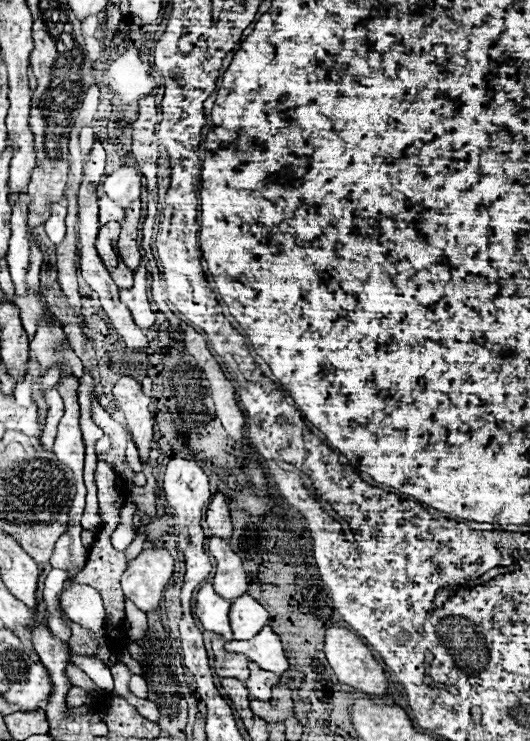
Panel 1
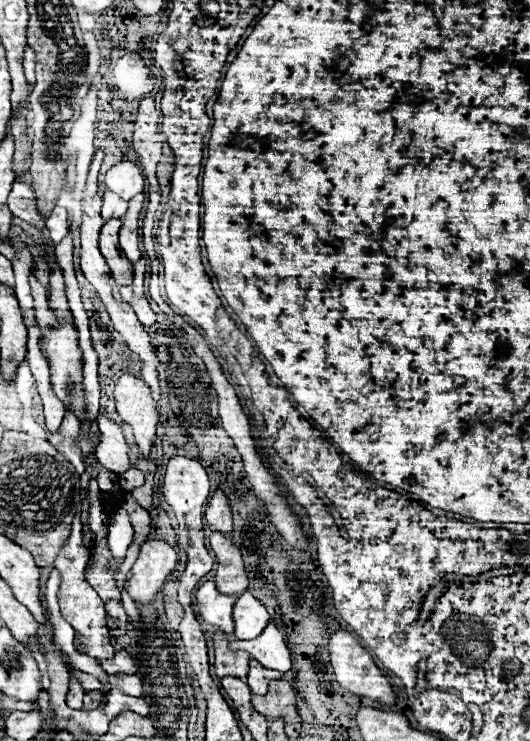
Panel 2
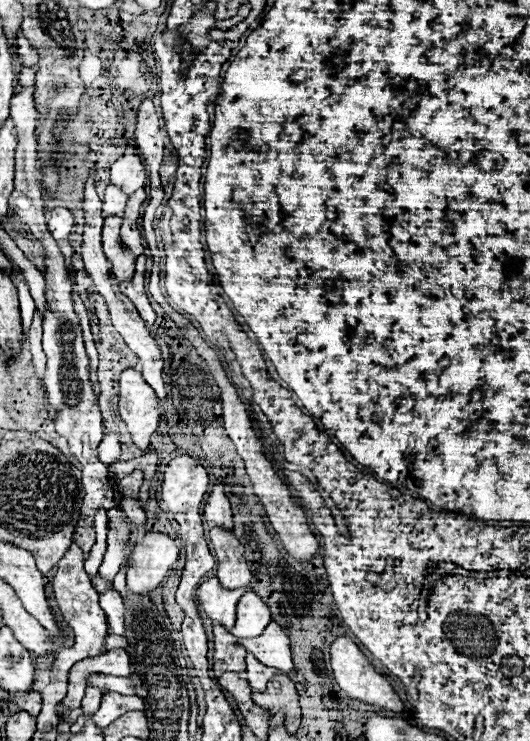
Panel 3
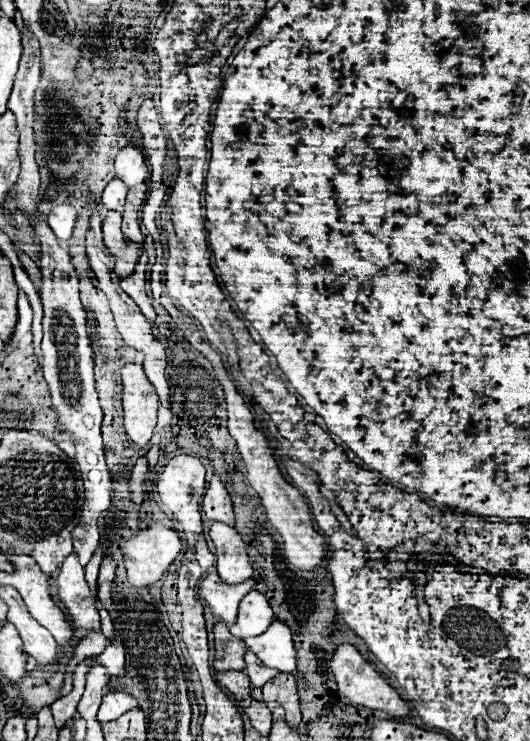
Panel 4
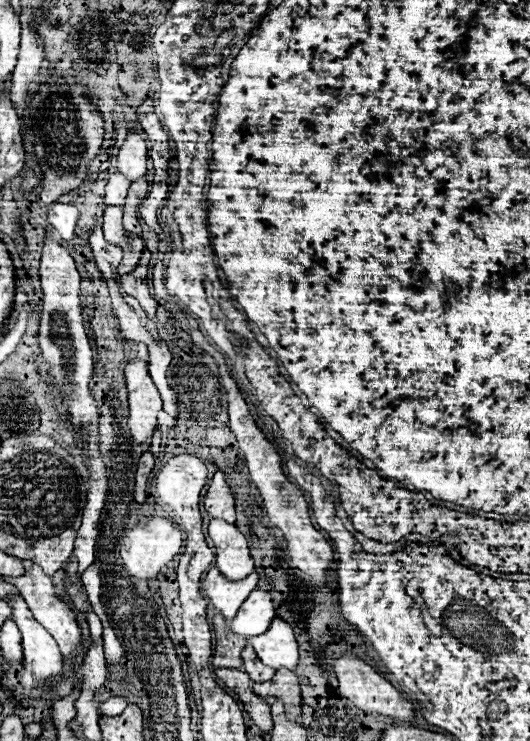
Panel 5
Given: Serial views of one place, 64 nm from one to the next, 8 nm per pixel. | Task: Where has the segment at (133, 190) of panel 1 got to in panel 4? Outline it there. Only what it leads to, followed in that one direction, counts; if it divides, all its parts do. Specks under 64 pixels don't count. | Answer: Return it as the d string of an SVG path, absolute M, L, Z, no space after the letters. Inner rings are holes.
M128 142L128 146L122 148L122 152L116 156L114 168L116 168L116 178L126 182L128 186L144 182L148 176L148 166L140 144Z

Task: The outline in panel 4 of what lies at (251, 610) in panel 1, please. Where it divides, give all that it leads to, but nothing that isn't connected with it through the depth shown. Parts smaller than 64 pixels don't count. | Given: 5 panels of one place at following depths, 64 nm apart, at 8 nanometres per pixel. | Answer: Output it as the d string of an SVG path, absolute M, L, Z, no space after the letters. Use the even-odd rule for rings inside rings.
M252 590L240 602L238 620L230 626L230 632L238 638L250 638L266 632L272 622L274 622L274 612L268 600L264 598L264 594Z

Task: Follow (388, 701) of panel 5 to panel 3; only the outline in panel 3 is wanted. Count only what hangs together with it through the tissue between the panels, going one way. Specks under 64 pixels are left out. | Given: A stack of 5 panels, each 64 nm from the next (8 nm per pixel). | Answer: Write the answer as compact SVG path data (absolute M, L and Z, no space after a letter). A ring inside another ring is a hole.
M346 636L336 638L330 646L330 654L332 654L330 664L332 664L332 670L334 670L334 678L336 678L338 686L346 692L348 698L360 700L360 702L366 702L366 704L372 704L372 706L378 706L382 710L390 710L390 712L396 712L396 714L404 712L404 704L398 698L398 694L394 692L394 688L390 686L390 682L374 670L370 660L360 652L360 648L350 638L346 638Z

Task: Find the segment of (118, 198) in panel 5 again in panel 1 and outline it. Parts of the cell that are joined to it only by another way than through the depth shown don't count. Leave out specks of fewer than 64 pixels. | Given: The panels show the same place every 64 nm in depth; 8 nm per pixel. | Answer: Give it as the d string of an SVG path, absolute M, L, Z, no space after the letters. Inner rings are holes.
M108 196L100 198L100 224L106 222L122 222L124 220L124 210Z

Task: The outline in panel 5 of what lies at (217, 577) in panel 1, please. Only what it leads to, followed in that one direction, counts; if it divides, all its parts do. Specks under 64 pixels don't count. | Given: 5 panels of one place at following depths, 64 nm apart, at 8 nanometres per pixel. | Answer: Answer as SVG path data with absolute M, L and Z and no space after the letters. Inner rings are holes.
M214 518L208 524L208 534L216 548L216 566L226 578L240 580L252 574L254 560L250 556L248 542L234 524Z

